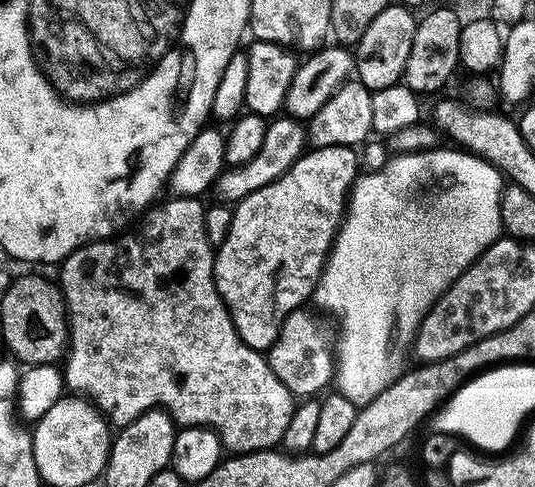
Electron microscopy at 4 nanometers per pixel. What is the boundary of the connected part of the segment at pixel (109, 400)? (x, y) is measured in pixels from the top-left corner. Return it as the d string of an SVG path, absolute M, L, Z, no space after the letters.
M170 196L168 200L165 202L162 200L160 203L146 208L132 227L99 241L88 241L85 245L79 246L70 257L60 262L59 288L61 294L65 296L65 311L69 323L67 356L63 361L64 384L74 394L82 395L93 401L97 408L105 414L105 419L110 426L116 427L118 430L127 428L131 422L139 419L139 415L143 415L148 409L159 409L168 413L178 426L204 427L213 430L217 434L217 438L221 440L222 446L233 455L258 453L261 449L280 446L281 436L283 431L287 431L287 423L291 423L291 415L295 408L293 393L287 391L287 387L283 387L283 383L279 383L279 379L275 379L268 360L258 350L247 347L247 343L243 343L235 331L235 323L215 287L213 278L215 249L209 244L205 234L206 206L200 205L202 202L196 197Z

